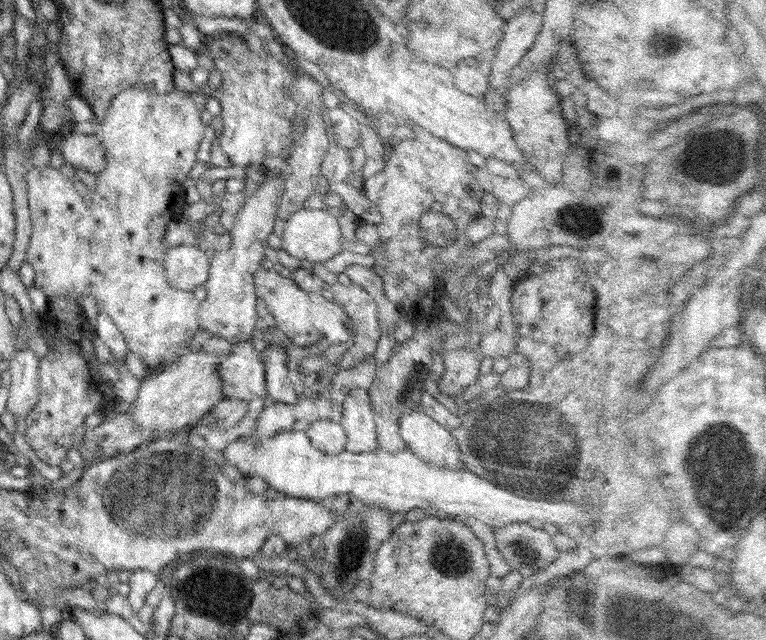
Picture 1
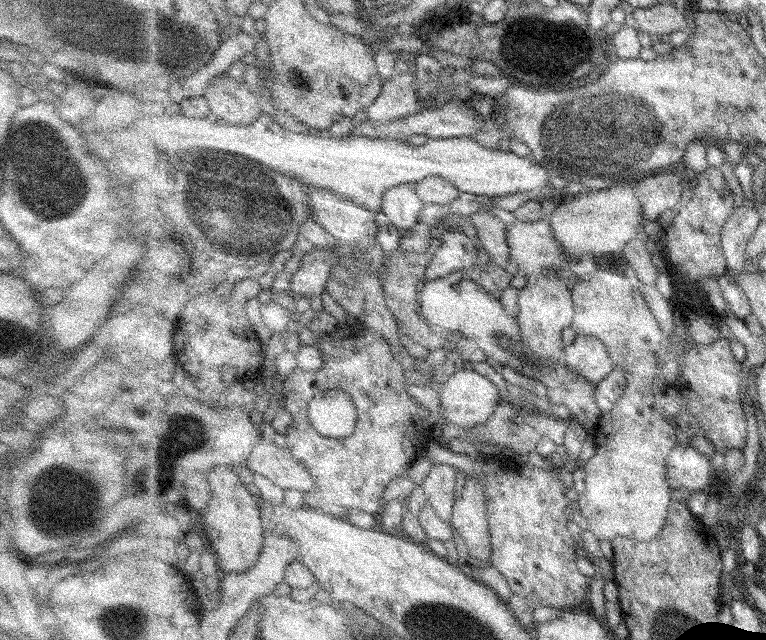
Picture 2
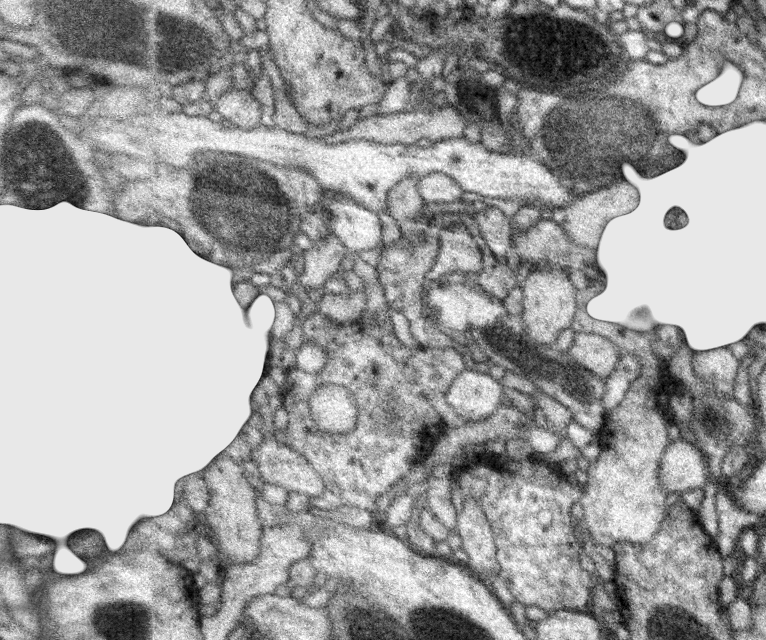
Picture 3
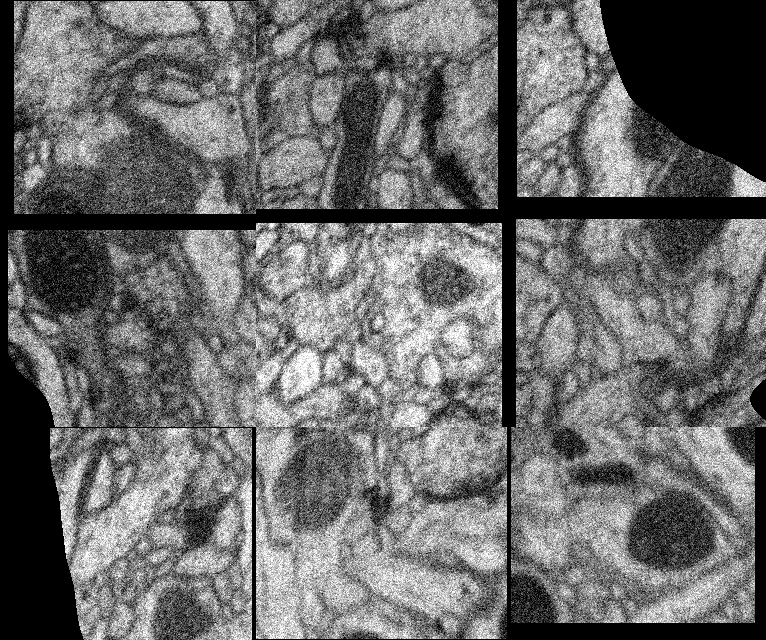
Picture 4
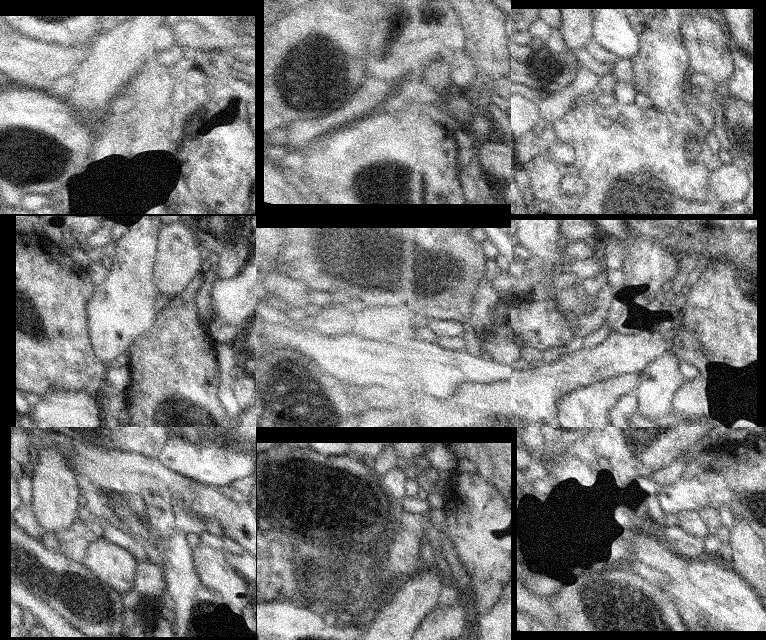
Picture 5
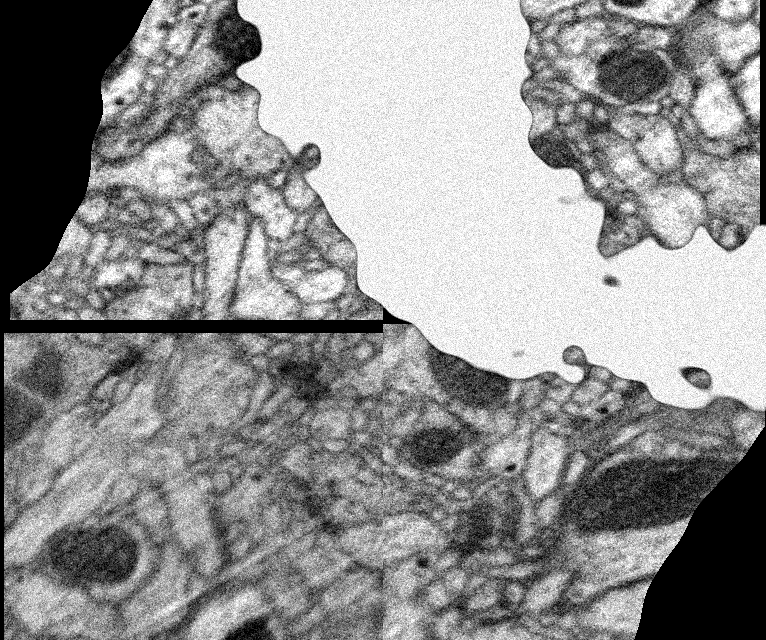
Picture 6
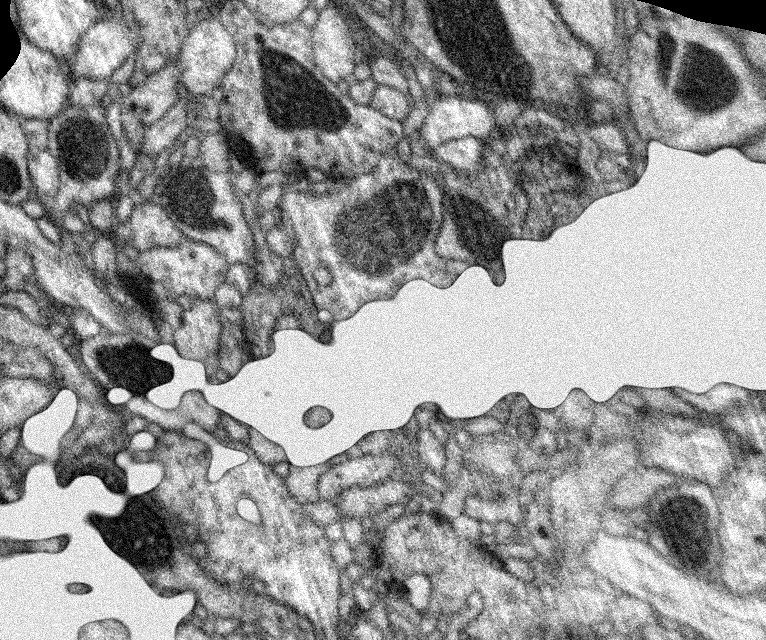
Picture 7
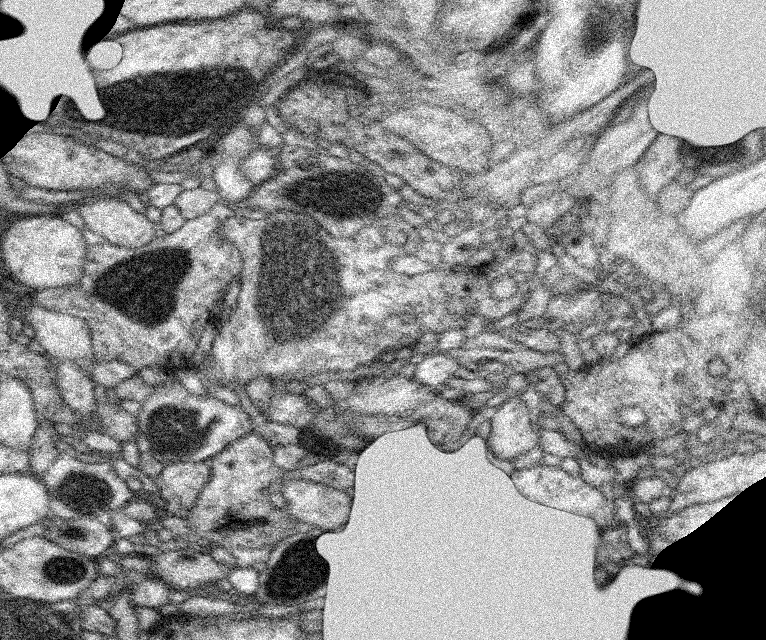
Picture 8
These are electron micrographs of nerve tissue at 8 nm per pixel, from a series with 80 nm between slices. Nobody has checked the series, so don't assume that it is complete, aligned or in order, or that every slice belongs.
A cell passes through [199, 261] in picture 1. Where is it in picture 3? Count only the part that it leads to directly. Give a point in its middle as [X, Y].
[597, 354]

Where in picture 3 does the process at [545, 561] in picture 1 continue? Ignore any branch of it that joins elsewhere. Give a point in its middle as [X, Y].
[238, 107]

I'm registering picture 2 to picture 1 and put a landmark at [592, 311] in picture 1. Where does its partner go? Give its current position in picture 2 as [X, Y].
[179, 336]

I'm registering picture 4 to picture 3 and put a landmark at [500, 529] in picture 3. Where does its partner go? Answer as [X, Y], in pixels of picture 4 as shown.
[523, 115]

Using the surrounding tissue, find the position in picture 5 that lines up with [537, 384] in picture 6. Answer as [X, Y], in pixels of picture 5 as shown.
[670, 476]

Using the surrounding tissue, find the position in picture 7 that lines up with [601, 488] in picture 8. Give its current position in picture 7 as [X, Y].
[339, 589]

